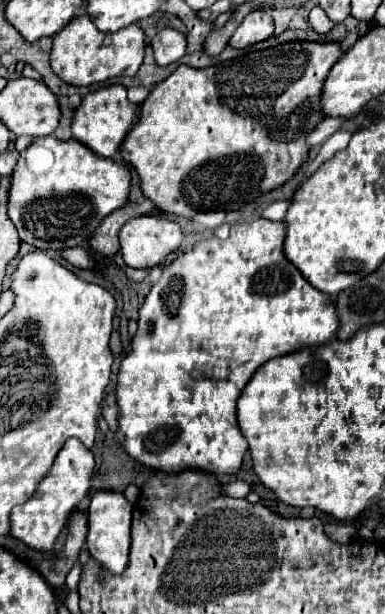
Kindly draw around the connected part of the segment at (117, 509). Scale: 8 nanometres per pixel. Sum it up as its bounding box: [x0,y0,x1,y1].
[87,491,133,575]

